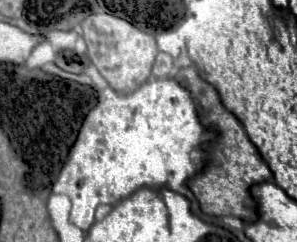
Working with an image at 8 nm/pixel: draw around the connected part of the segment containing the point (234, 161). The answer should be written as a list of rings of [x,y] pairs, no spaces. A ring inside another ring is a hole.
[[[182,70],[182,80],[200,82],[200,114],[202,114],[202,124],[216,128],[220,134],[218,140],[210,146],[210,162],[208,166],[196,174],[190,180],[190,188],[196,194],[200,208],[210,214],[210,216],[234,216],[244,222],[256,222],[258,220],[258,206],[254,196],[250,194],[250,188],[254,184],[262,184],[272,180],[272,170],[268,164],[262,160],[258,148],[250,142],[248,134],[244,132],[240,120],[228,112],[212,84],[208,84],[198,72],[194,70]]]

